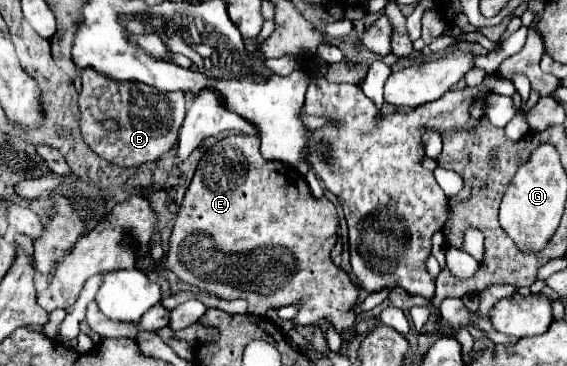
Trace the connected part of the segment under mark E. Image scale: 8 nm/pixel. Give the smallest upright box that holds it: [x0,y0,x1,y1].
[166,134,358,334]

